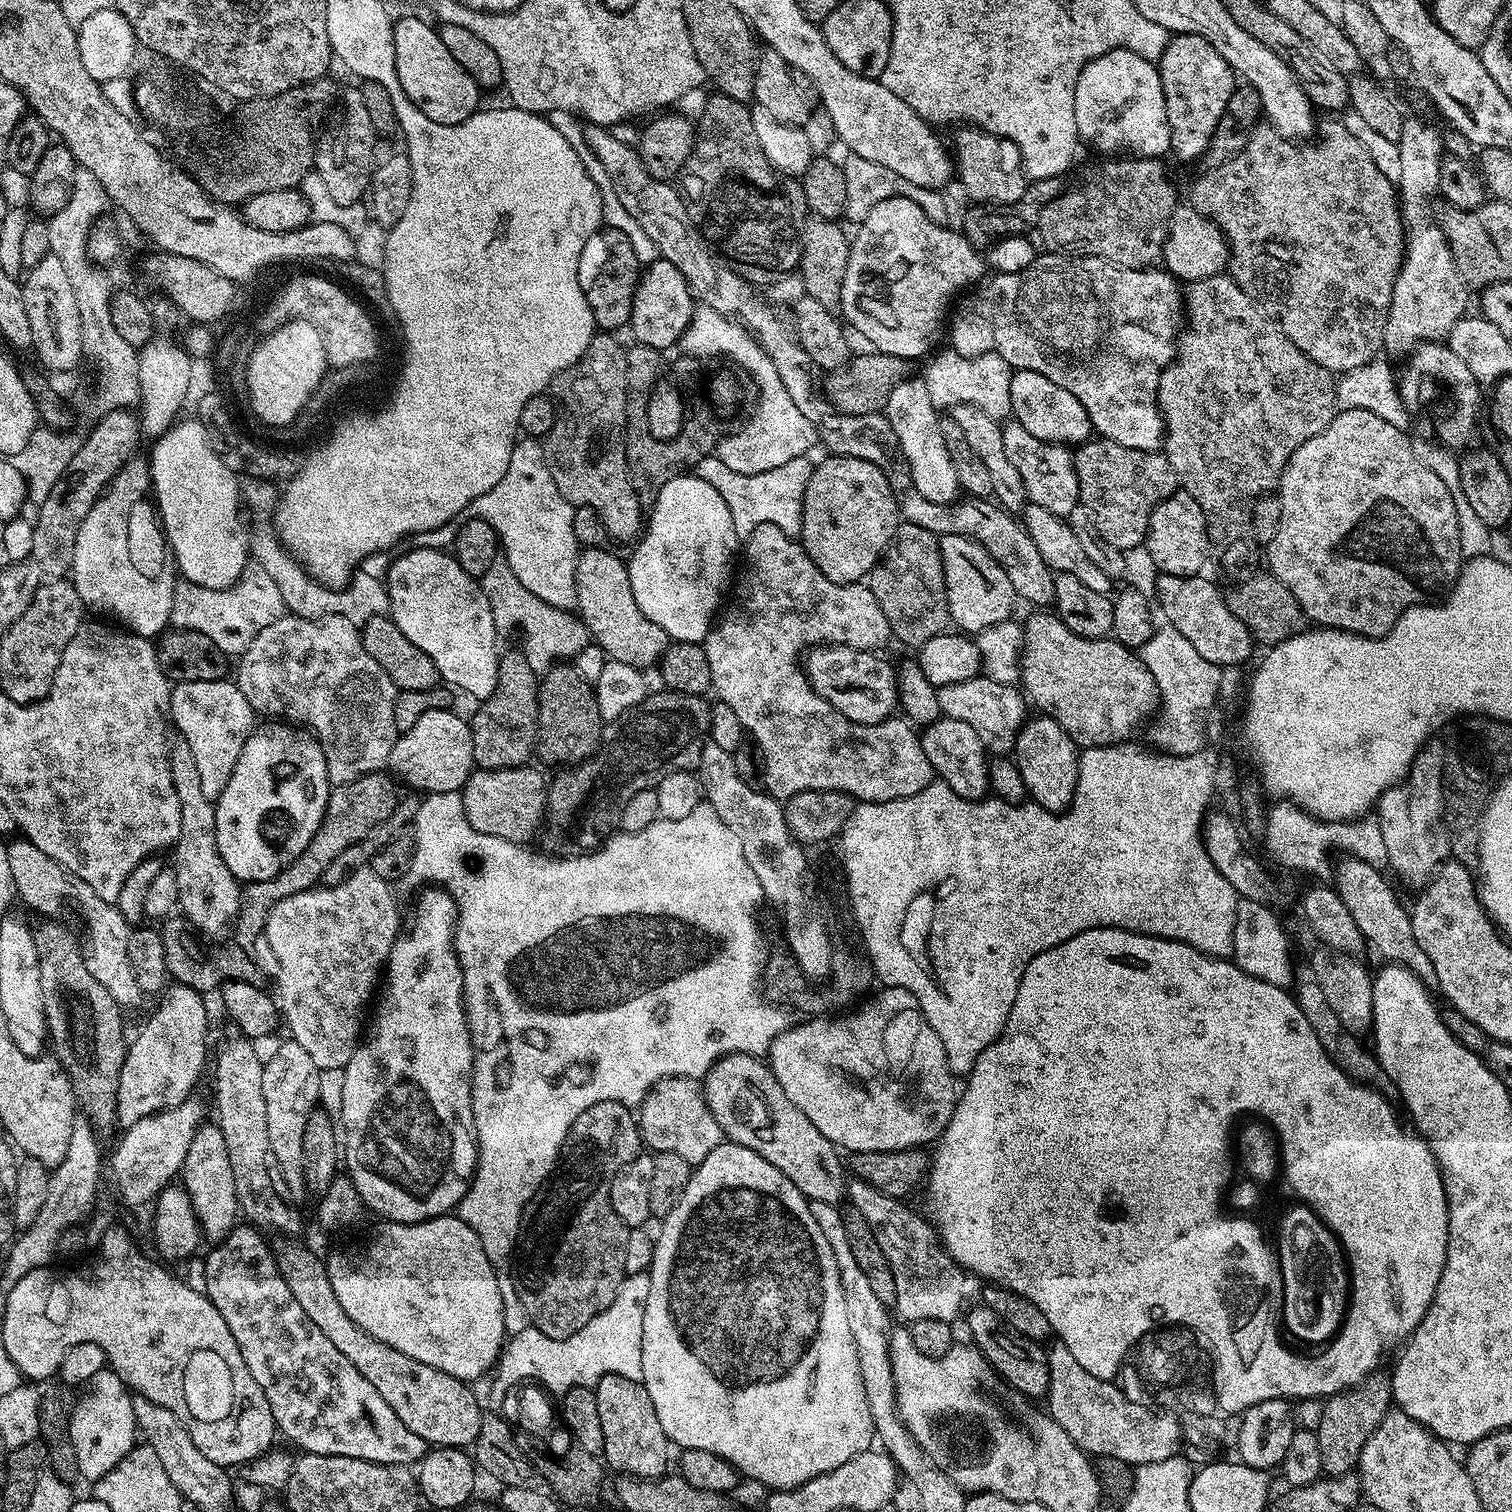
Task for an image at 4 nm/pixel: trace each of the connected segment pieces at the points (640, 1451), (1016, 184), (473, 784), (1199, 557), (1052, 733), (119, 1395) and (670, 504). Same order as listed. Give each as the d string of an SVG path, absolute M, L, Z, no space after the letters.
M606 1374L594 1385L594 1391L605 1442L602 1456L607 1467L620 1472L616 1474L635 1476L637 1480L655 1480L665 1475L669 1471L670 1441L662 1430L662 1422L658 1422L658 1414L654 1414L654 1402L650 1402L643 1383L618 1374Z
M964 126L961 129L952 144L950 140L950 148L954 153L954 172L958 180L960 176L965 194L976 204L999 206L1018 202L1030 183L1024 174L1024 165L1020 163L1018 146L1001 136L981 132L979 128Z
M525 766L523 768L481 768L473 771L472 777L464 783L462 789L462 806L466 814L466 822L474 826L482 834L494 834L494 838L506 838L515 844L524 844L532 835L541 831L544 823L544 803L548 797L546 791L546 776L539 772L539 767Z
M1178 490L1157 506L1150 516L1146 537L1146 549L1152 564L1160 574L1195 576L1201 571L1204 559L1209 559L1208 523L1202 514L1202 506L1194 502L1189 492Z
M1043 714L1037 715L1037 717L1037 720L1029 719L1016 736L1014 759L1022 774L1022 782L1026 782L1028 796L1035 803L1041 804L1048 812L1059 814L1072 806L1074 790L1078 782L1078 766L1080 765L1078 746L1070 738L1070 734L1066 730L1062 730L1062 726L1058 726L1058 722L1054 722L1049 716Z
M105 1366L90 1378L72 1409L70 1438L78 1454L78 1470L83 1479L95 1482L113 1470L138 1444L138 1429L132 1405L133 1393L124 1379Z
M685 474L671 479L657 492L652 506L650 518L648 520L647 517L641 538L634 546L637 547L627 561L634 602L638 602L638 610L642 610L642 614L646 614L650 622L662 626L662 630L666 630L666 634L673 641L703 645L714 623L714 617L721 607L720 594L725 584L726 588L729 583L732 572L730 564L734 554L736 556L739 551L740 537L734 530L730 510L727 509L726 502L718 494L718 490L695 474Z

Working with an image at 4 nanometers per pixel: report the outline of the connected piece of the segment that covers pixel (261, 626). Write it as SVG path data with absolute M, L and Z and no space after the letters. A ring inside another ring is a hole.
M250 560L245 564L243 574L230 587L206 588L183 578L177 579L170 624L173 628L206 634L206 638L214 642L219 652L224 652L229 658L239 658L250 642L254 642L254 638L266 630L266 626L278 622L278 618L285 614L281 591L276 583L265 568L255 560Z

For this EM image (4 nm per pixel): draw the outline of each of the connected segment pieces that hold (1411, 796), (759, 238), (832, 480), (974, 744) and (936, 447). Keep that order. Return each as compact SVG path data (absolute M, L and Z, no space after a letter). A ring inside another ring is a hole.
M1433 738L1424 745L1424 748L1414 758L1408 775L1393 788L1387 788L1380 795L1378 801L1378 819L1382 838L1386 842L1387 867L1408 888L1423 889L1432 879L1436 869L1445 863L1450 856L1448 843L1448 829L1444 826L1444 765L1446 763L1446 748L1439 739Z
M721 94L709 95L695 130L696 145L678 177L678 188L689 218L711 247L749 284L772 284L787 272L795 273L800 262L800 235L809 215L804 185L799 179L777 172L769 164L756 137L752 108Z
M831 454L825 457L813 467L810 482L806 482L798 540L830 582L860 582L884 555L897 524L901 523L900 512L886 474L874 462Z
M941 715L940 719L924 728L919 733L919 737L920 745L930 762L933 773L943 780L946 786L950 786L954 794L967 800L983 800L989 795L990 756L971 726L966 726L966 722L958 722L958 718Z
M909 378L894 386L894 390L890 390L890 398L886 402L883 415L888 417L898 438L900 453L906 458L910 478L918 494L922 494L926 502L953 503L962 492L958 482L958 470L954 470L952 455L946 446L946 440L942 438L941 413L934 406L934 402L930 402L930 394L923 379Z

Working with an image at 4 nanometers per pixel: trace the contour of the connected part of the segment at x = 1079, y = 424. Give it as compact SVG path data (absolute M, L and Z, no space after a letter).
M1021 368L1013 371L1010 378L1010 406L1015 423L1026 426L1034 438L1042 438L1046 442L1079 446L1093 435L1090 414L1086 414L1086 406L1070 394L1070 390L1062 390L1062 386L1050 382L1050 378L1042 378L1034 370Z

